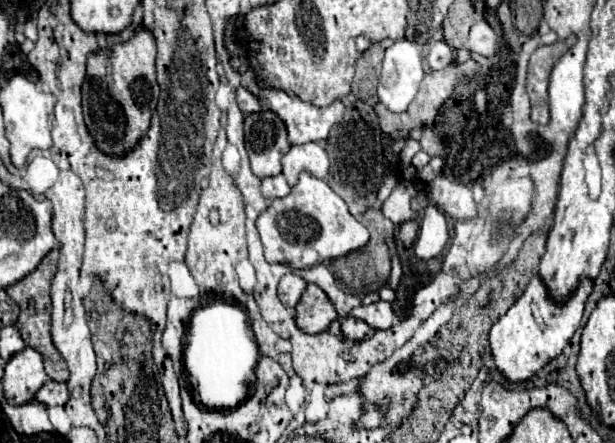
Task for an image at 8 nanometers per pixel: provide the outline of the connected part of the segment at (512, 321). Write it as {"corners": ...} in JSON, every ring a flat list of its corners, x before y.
{"corners":[[534,276,526,292,498,322,494,322,490,330,490,348,492,348,492,356,494,356,494,364,498,372,508,382,514,382,514,384,526,382,550,360,558,358,582,320,584,302,590,296,590,292,592,292,592,280,584,278,580,282,580,288,570,296,568,302,554,304,548,298,548,290,542,284,540,276]]}

